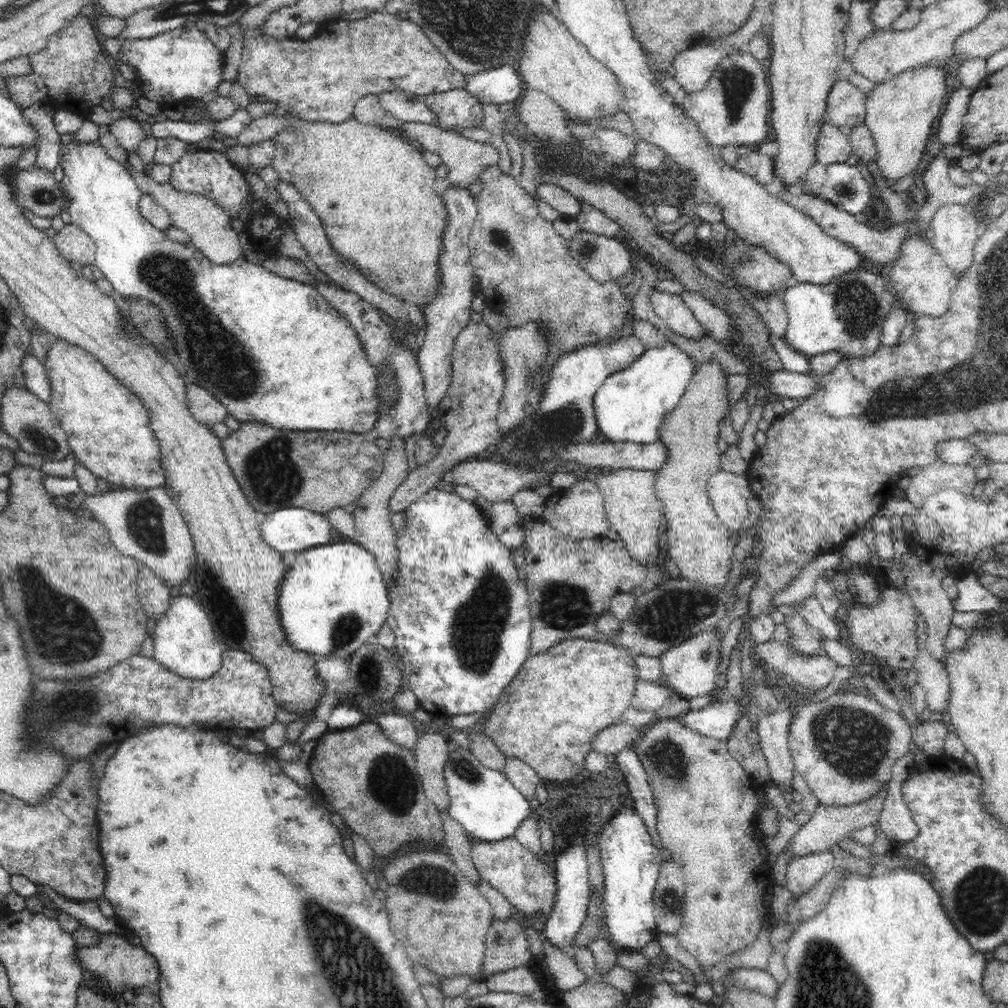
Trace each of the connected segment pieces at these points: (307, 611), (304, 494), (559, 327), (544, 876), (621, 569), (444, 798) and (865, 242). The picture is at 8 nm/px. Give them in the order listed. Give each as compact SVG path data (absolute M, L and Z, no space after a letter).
M336 540L337 543L325 545L317 548L310 548L300 552L294 560L294 564L284 573L280 581L280 586L277 588L277 609L278 609L278 625L284 633L288 646L296 652L309 654L312 658L326 658L326 656L336 656L340 660L350 659L351 656L368 640L373 640L376 632L386 623L386 614L388 614L389 602L387 599L387 584L380 572L376 568L372 556L365 552L364 549L358 547L357 544Z
M252 419L239 424L239 428L221 440L221 447L231 470L232 475L236 478L244 497L247 502L258 512L258 516L266 516L269 513L280 511L280 508L304 508L308 511L327 515L332 510L344 509L346 506L358 503L358 500L365 494L368 488L371 488L376 481L381 478L382 468L384 468L384 452L377 447L377 442L366 441L360 434L352 434L344 431L293 431L280 430L274 428L268 423Z
M497 166L486 168L479 178L483 180L482 191L477 196L478 216L470 230L470 250L474 276L479 281L485 304L495 313L506 314L510 326L538 321L548 331L548 360L544 370L536 378L537 398L558 356L569 353L580 346L606 340L621 324L623 318L632 313L631 296L622 287L611 281L600 284L584 272L567 253L567 241L553 230L553 223L540 217L538 203L510 175L502 175Z
M512 836L498 842L473 840L472 860L479 876L504 894L520 914L548 914L551 909L556 885L552 865L544 865Z
M545 520L522 521L518 526L526 536L525 581L533 628L531 654L544 652L559 642L596 640L597 621L610 612L610 598L616 594L638 596L663 582L663 573L655 564L640 566L626 553L624 543L610 542L605 535L592 539L574 539L554 530Z
M430 728L412 748L417 759L423 794L439 813L450 810L450 795L443 775L449 757L446 745L444 737Z
M783 189L778 194L780 199L790 203L796 210L806 213L809 217L812 217L816 223L818 223L828 236L836 238L840 242L844 243L848 247L854 248L857 252L866 254L868 258L880 262L882 266L888 268L892 264L893 260L900 252L900 243L907 237L911 230L900 224L891 228L890 232L878 232L878 230L868 230L866 226L862 226L862 222L856 221L854 216L846 214L841 208L830 204L825 200L818 192L806 191L800 196L791 196L787 189Z

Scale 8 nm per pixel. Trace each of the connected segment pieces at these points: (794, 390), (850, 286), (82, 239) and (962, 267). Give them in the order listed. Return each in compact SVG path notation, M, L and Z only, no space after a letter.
M786 370L768 374L767 379L770 382L769 389L777 394L777 399L812 396L818 383L817 379L807 373L791 373Z
M851 270L831 278L830 284L800 284L785 291L783 305L788 318L784 342L800 354L813 357L826 352L835 352L842 359L866 358L876 354L880 348L880 336L886 314L892 312L895 305L901 305L895 291L888 286L888 280L878 282L874 276L864 276L868 270Z
M71 223L65 225L53 240L58 252L66 260L76 261L82 266L95 262L95 243L88 233Z
M966 205L942 206L932 218L930 241L955 280L959 280L974 262L976 226L973 212Z

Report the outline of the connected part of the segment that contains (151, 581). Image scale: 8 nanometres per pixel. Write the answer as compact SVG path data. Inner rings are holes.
M138 565L137 586L140 602L147 617L157 621L160 616L164 616L171 599L169 587L148 565Z

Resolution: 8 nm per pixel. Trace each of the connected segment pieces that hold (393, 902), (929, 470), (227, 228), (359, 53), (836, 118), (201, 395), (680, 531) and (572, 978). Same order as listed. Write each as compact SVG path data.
M435 847L427 849L429 851L421 851L409 854L408 852L402 852L392 860L392 864L386 868L386 880L390 882L390 890L388 892L388 900L386 900L386 906L392 908L394 912L390 912L390 926L392 926L393 935L404 944L406 948L406 954L408 958L414 962L414 965L420 965L430 972L434 972L438 977L444 977L446 979L454 979L457 977L468 977L470 981L486 982L488 976L483 977L483 967L485 966L485 948L486 948L486 934L490 928L492 922L492 909L486 897L474 886L472 881L468 880L468 877L454 864L454 861L450 858L447 852Z
M935 460L928 466L920 467L920 472L905 491L906 500L920 511L924 509L925 501L929 497L941 491L956 491L966 496L971 494L976 484L974 468Z
M126 161L121 164L134 179L142 193L152 195L158 204L166 208L170 213L173 226L183 230L189 236L189 242L192 243L212 264L230 264L234 260L243 257L243 244L240 242L238 224L228 218L223 212L207 198L202 198L197 194L184 194L172 188L168 182L160 184L153 181L148 175L138 172Z
M383 11L364 20L337 19L333 24L321 25L319 29L308 40L278 42L261 35L246 39L241 46L237 80L248 94L267 98L267 102L277 104L278 113L291 114L303 122L332 124L342 124L352 118L358 100L369 94L379 95L398 89L410 96L421 97L465 87L466 76L454 70L444 55L426 39L422 29L408 19L397 19Z
M840 78L830 90L825 122L855 127L865 122L865 94L853 83Z
M195 384L187 385L187 405L196 422L203 424L206 428L220 424L227 415L223 404Z
M708 361L698 365L678 406L660 426L660 441L668 445L670 456L668 462L656 471L656 490L669 527L663 544L668 547L673 561L680 568L680 576L708 586L718 585L720 588L731 567L733 548L728 527L720 521L710 505L707 485L714 473L719 471L717 424L720 417L729 414L724 399L726 375L716 362Z
M546 930L540 931L538 937L546 954L545 960L550 973L562 993L584 984L586 976L576 967L570 951L559 949L555 944L550 943Z

